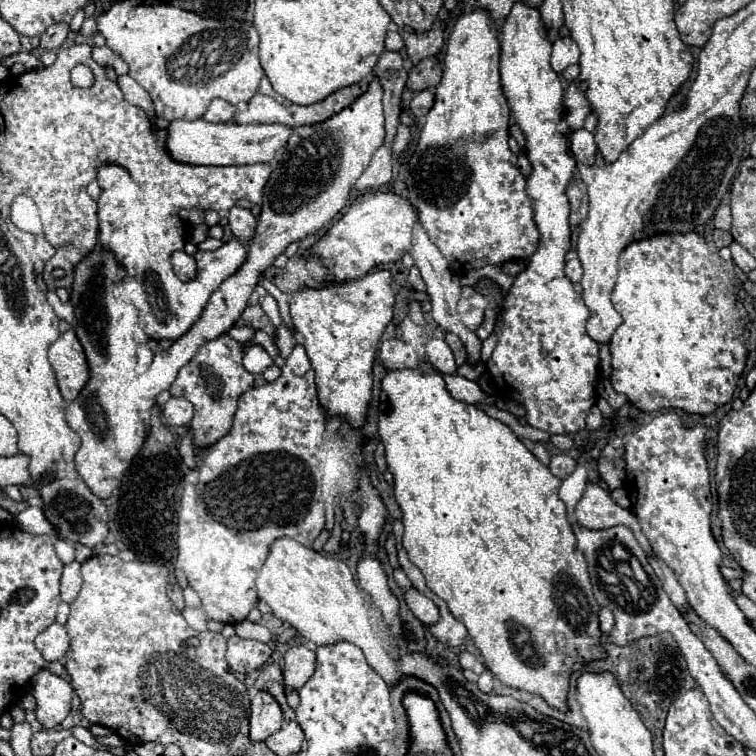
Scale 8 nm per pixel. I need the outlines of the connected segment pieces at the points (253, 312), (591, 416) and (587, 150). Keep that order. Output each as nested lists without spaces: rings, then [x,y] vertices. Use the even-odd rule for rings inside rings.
[[[248,305],[246,311],[242,313],[242,319],[248,327],[252,329],[262,329],[262,331],[270,331],[270,335],[274,335],[274,325],[270,323],[270,319],[266,317],[266,313],[262,311],[262,307],[256,305]]]
[[[594,405],[586,418],[586,429],[589,431],[598,430],[603,426],[603,422],[604,417],[602,413],[597,406]]]
[[[578,129],[570,135],[570,149],[576,157],[578,163],[584,163],[584,165],[594,165],[596,161],[596,143],[594,143],[594,137],[592,133],[588,133],[586,129]]]

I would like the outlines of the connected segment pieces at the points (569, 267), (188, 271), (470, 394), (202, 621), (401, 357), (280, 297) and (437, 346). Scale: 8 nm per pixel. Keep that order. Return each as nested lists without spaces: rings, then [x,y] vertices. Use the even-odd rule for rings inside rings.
[[[572,257],[572,259],[568,259],[566,261],[566,277],[572,281],[572,283],[578,283],[580,281],[580,277],[582,277],[582,265],[580,265],[580,261],[576,259],[576,257]]]
[[[176,251],[172,255],[172,265],[174,265],[174,273],[178,275],[180,281],[190,281],[196,277],[198,273],[198,267],[196,267],[196,261],[194,257],[190,257],[188,253],[184,251]]]
[[[458,374],[444,375],[444,381],[448,393],[458,401],[468,404],[494,403],[494,395],[486,395],[476,381],[468,380]]]
[[[198,607],[198,609],[184,609],[182,611],[182,615],[184,615],[184,619],[190,623],[190,627],[192,629],[196,629],[196,631],[204,631],[206,629],[206,623],[208,623],[208,619],[206,619],[206,615],[202,613],[202,609]]]
[[[390,339],[390,341],[384,341],[380,345],[380,351],[378,351],[378,359],[388,367],[388,369],[418,369],[418,365],[422,363],[418,351],[400,341],[400,339]]]
[[[262,279],[260,281],[260,285],[278,301],[278,307],[280,307],[280,315],[282,315],[282,319],[284,319],[284,323],[286,325],[292,325],[292,321],[290,321],[290,313],[288,313],[288,295],[284,295],[274,283],[270,283],[268,279]]]
[[[430,339],[424,345],[424,355],[428,363],[438,369],[440,373],[456,373],[456,363],[450,347],[446,345],[444,339]]]

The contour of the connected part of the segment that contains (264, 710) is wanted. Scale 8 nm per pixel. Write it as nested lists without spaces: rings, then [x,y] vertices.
[[[258,691],[252,697],[250,713],[250,739],[264,741],[268,735],[276,733],[282,727],[282,709],[278,701],[268,691]]]

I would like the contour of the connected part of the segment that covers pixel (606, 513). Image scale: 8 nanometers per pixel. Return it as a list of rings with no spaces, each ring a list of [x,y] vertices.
[[[596,483],[586,485],[582,499],[576,503],[576,517],[578,517],[578,523],[584,525],[586,529],[610,529],[614,525],[626,525],[634,531],[642,549],[652,553],[648,539],[640,531],[636,515],[632,511],[616,505],[612,501],[612,497]]]

